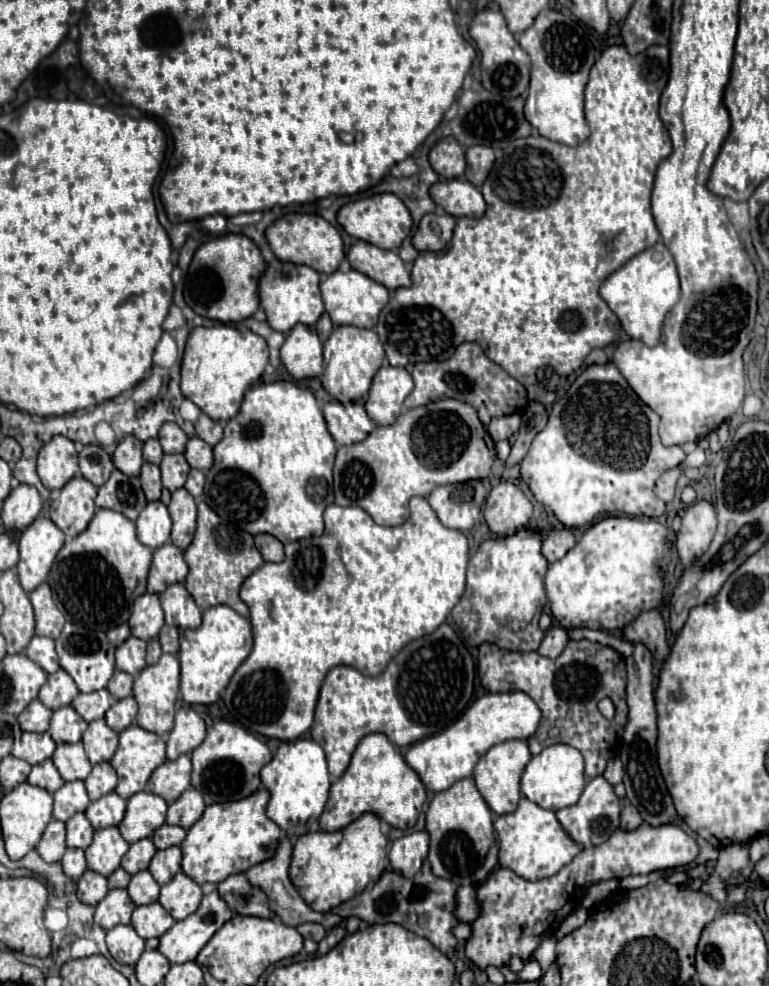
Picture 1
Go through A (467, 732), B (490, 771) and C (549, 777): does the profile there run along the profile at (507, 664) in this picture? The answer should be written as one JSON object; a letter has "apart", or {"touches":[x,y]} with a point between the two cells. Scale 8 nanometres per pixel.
{"A":{"touches":[531,699]},"B":{"touches":[529,748]},"C":{"touches":[573,747]}}

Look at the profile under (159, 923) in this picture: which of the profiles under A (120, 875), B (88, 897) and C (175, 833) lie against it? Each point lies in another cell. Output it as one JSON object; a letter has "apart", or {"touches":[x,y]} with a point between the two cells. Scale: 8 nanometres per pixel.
{"A":"apart","B":"apart","C":"apart"}

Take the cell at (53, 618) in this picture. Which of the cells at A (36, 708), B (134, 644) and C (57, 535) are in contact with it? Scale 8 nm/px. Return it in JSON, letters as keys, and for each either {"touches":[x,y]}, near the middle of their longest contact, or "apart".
{"A":"apart","B":"apart","C":{"touches":[37,586]}}

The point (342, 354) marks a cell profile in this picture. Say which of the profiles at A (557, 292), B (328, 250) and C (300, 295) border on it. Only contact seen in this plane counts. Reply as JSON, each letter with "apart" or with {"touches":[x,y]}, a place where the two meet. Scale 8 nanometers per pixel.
{"A":{"touches":[381,343]},"B":"apart","C":"apart"}

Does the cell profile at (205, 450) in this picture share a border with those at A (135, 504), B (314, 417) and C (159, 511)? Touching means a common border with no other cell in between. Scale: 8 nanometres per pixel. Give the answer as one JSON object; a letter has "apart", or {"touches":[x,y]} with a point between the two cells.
{"A":"apart","B":{"touches":[213,460]},"C":"apart"}

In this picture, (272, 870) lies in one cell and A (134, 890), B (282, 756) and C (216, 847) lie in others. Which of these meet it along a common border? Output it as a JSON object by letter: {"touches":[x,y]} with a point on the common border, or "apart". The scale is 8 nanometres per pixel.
{"A":"apart","B":{"touches":[287,835]},"C":{"touches":[266,859]}}

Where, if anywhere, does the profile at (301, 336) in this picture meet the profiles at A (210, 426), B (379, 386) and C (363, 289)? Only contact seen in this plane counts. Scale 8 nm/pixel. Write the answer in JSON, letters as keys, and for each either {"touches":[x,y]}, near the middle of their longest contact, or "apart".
{"A":"apart","B":"apart","C":"apart"}

